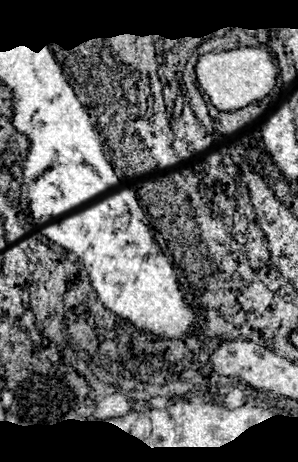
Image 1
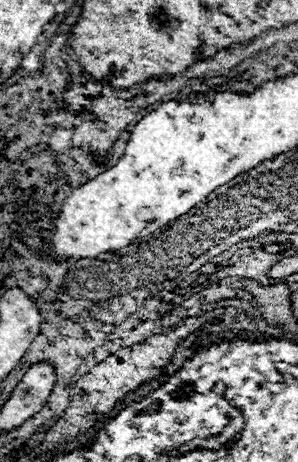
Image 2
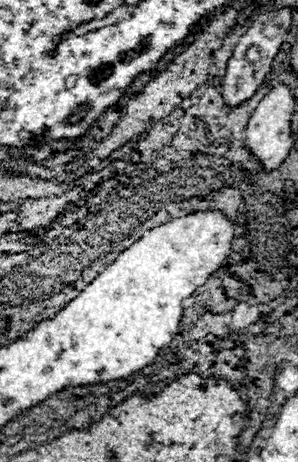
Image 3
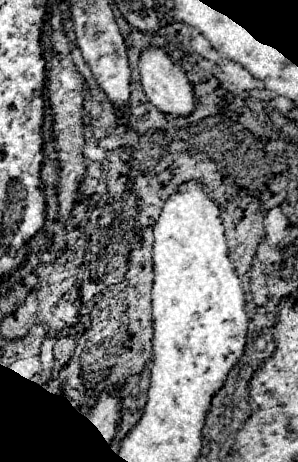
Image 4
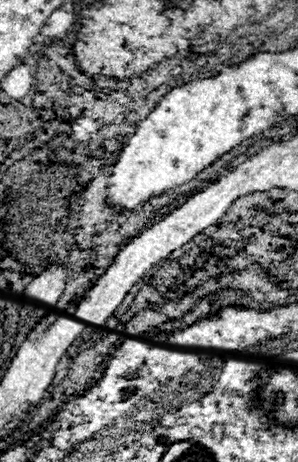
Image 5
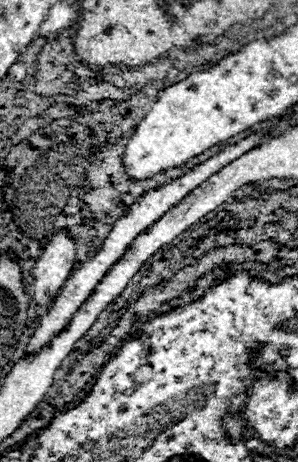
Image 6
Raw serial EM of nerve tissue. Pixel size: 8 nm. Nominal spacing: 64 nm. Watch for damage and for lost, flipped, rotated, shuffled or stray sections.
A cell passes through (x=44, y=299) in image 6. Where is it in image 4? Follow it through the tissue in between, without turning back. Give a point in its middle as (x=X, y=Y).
(x=168, y=89)

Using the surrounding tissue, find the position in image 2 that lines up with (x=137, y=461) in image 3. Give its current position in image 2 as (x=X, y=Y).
(x=185, y=4)

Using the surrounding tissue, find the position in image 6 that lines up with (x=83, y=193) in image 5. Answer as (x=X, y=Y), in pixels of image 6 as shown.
(x=84, y=184)

